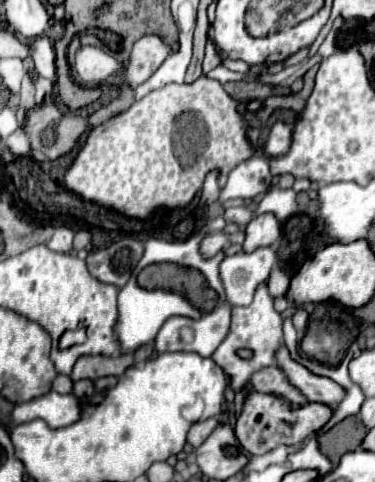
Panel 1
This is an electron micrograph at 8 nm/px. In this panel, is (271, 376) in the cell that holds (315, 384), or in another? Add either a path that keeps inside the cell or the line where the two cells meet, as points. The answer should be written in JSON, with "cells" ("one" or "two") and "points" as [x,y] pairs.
{"cells":"two","points":[[275,364],[279,365],[280,369],[284,370],[284,373],[287,374],[288,381],[291,381],[292,385],[295,385],[308,398],[309,402]]}

